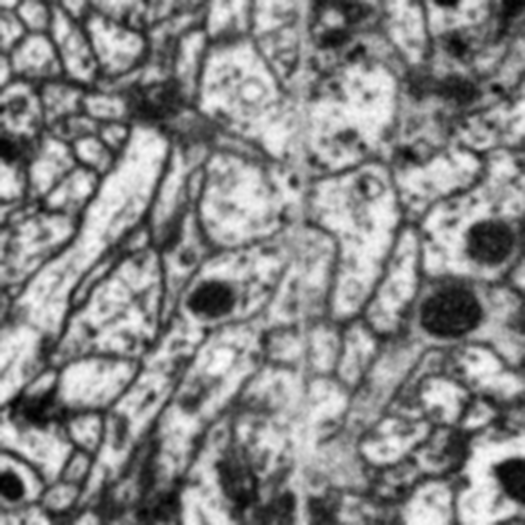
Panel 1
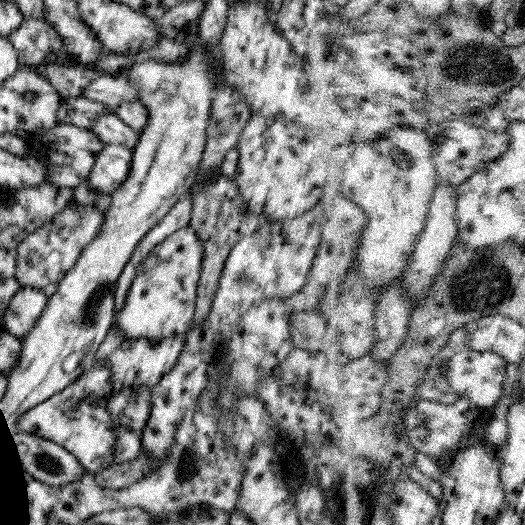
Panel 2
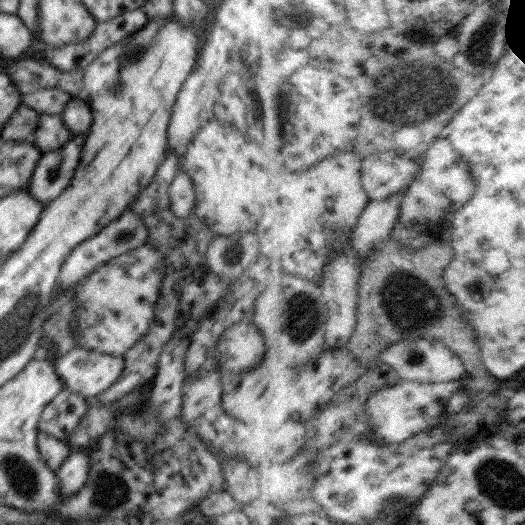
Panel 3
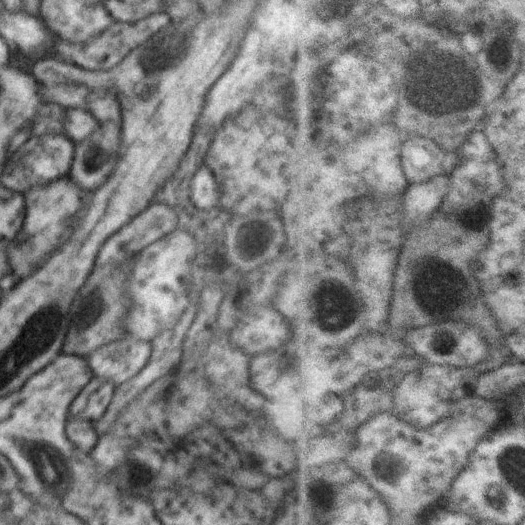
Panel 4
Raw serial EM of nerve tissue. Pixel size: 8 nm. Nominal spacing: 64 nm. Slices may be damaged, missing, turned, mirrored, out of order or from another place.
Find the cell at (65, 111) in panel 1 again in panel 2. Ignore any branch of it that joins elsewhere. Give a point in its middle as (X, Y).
(69, 78)

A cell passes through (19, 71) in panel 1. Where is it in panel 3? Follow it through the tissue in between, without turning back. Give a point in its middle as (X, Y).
(8, 38)

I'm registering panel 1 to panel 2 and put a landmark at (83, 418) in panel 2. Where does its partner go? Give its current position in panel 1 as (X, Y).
(40, 429)

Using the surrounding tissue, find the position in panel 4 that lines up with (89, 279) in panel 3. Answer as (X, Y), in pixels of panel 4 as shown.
(120, 271)

